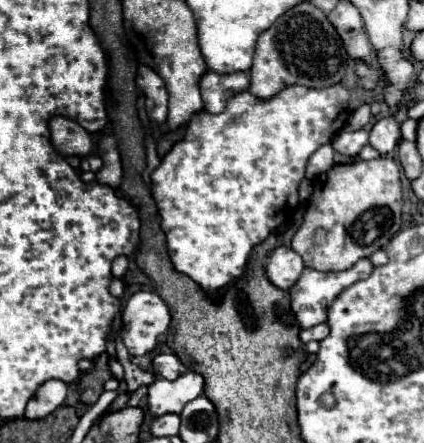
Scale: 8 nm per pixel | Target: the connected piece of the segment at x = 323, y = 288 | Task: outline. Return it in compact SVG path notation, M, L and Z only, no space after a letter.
M369 258L365 260L359 260L353 268L349 270L343 270L339 274L335 272L319 272L319 270L313 270L313 268L305 268L301 278L295 282L293 288L289 288L289 294L291 294L291 310L295 312L301 328L313 328L317 324L323 324L327 320L327 306L351 284L355 284L357 280L365 280L369 278L369 274L373 272L373 264Z

